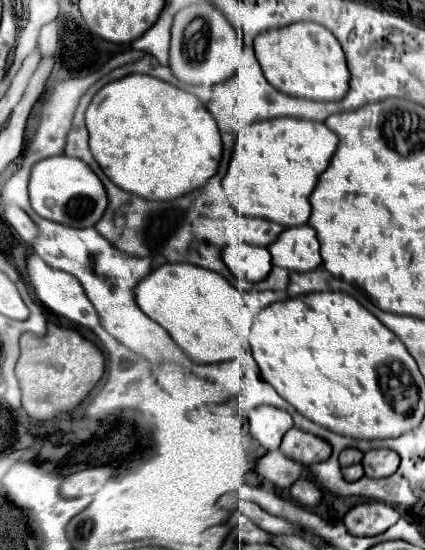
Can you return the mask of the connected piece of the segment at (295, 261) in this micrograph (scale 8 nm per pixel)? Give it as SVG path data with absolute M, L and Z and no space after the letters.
M309 224L285 228L269 246L273 264L291 272L309 272L321 266L317 234Z

